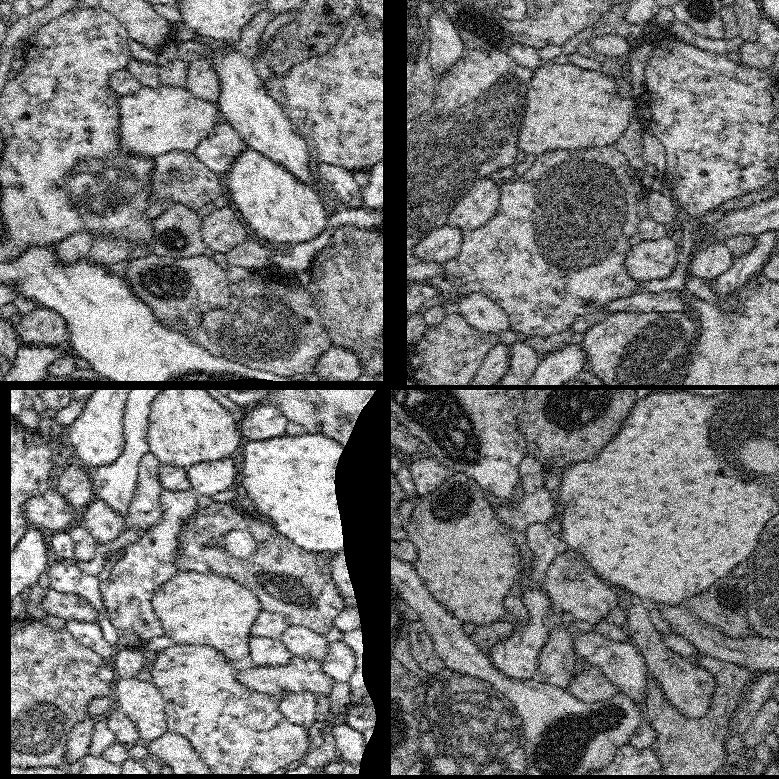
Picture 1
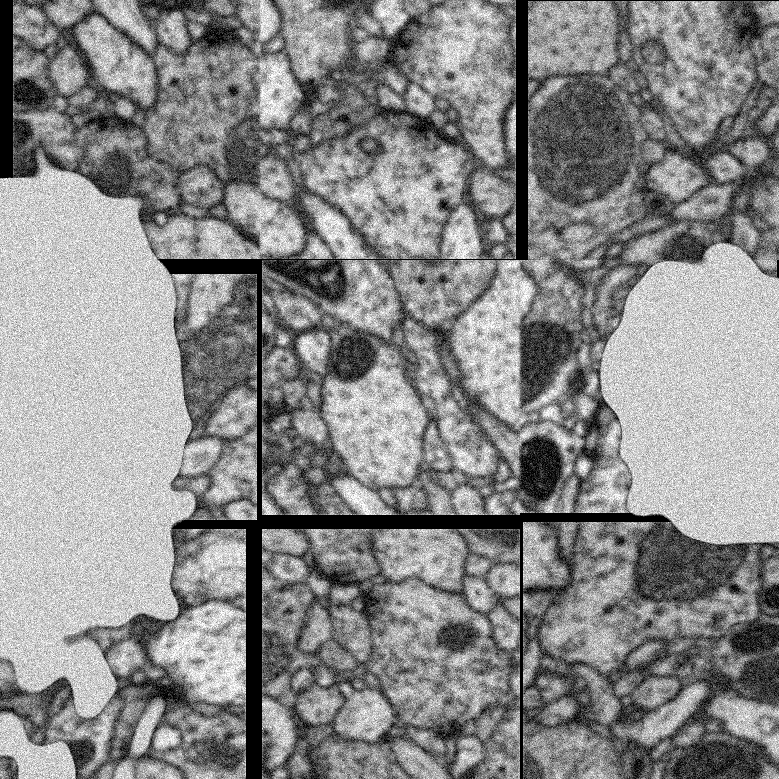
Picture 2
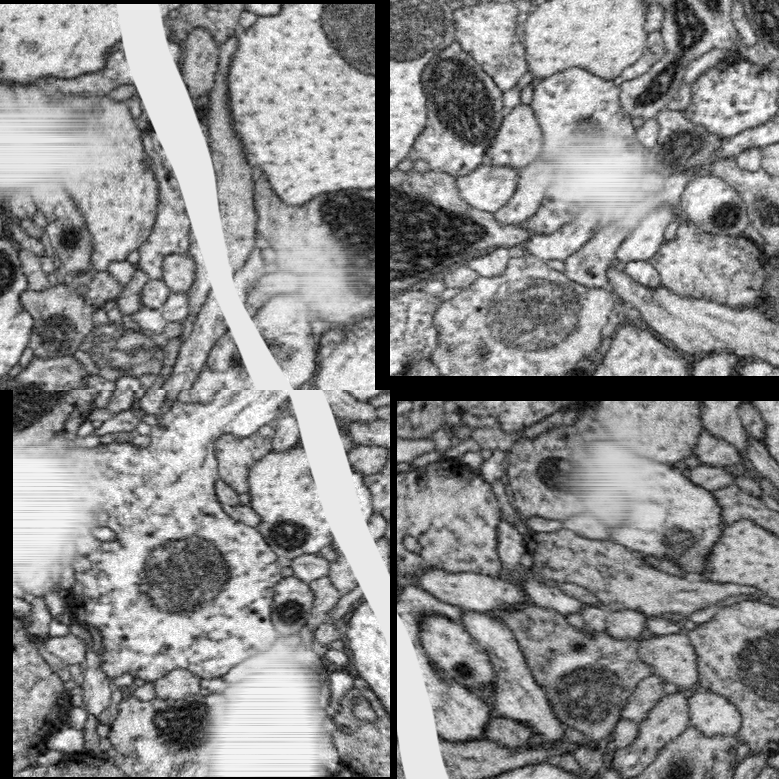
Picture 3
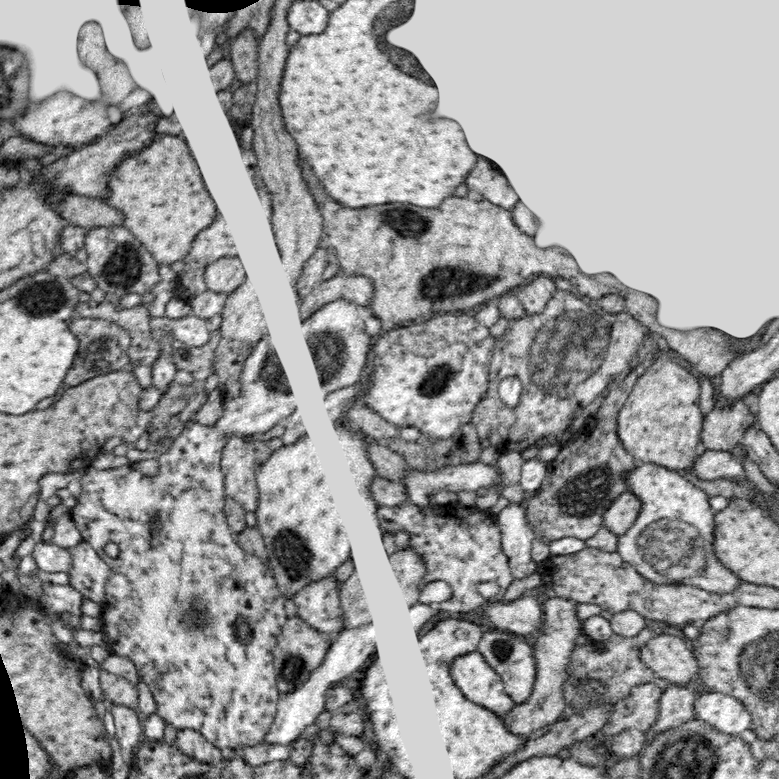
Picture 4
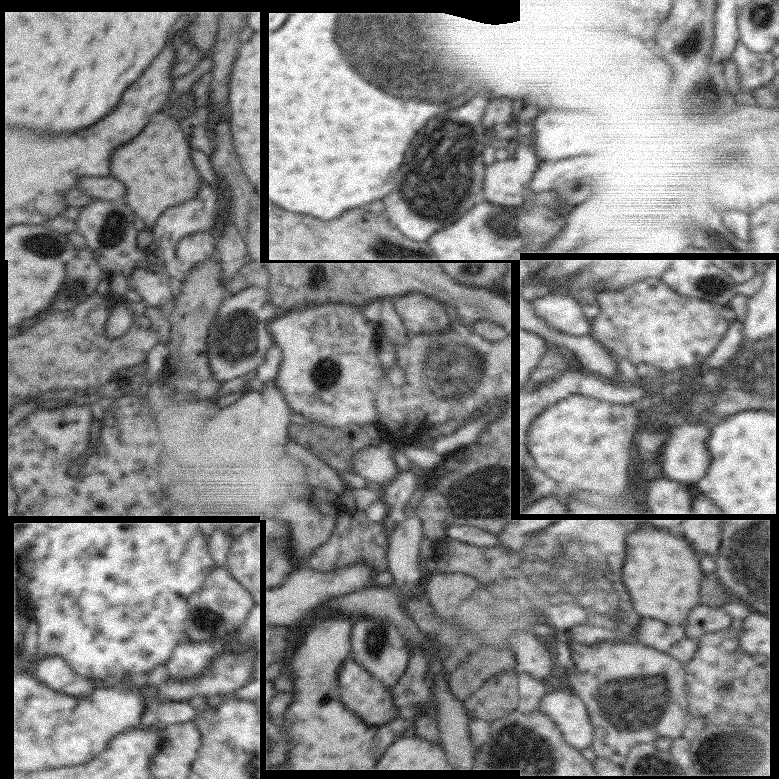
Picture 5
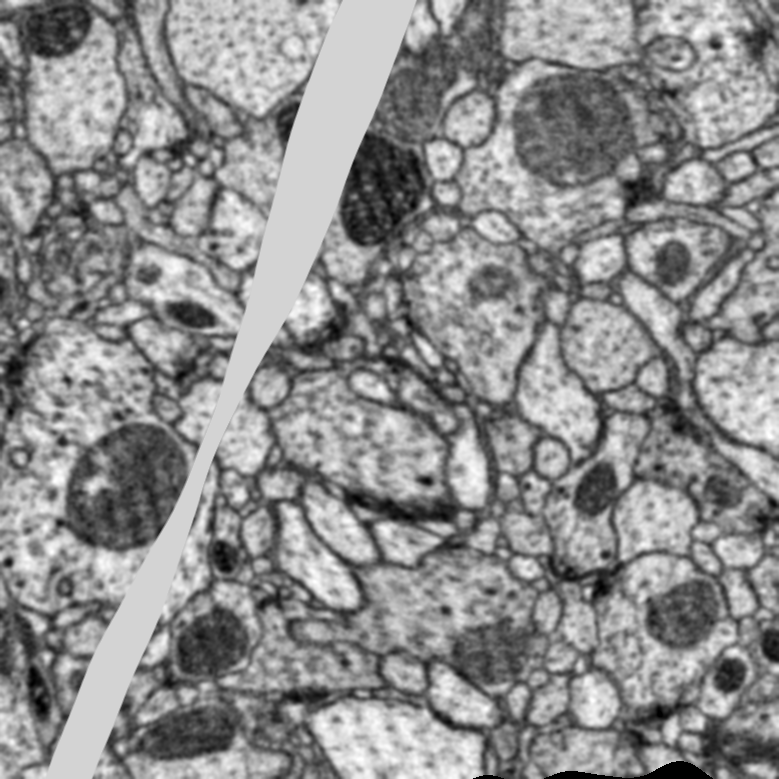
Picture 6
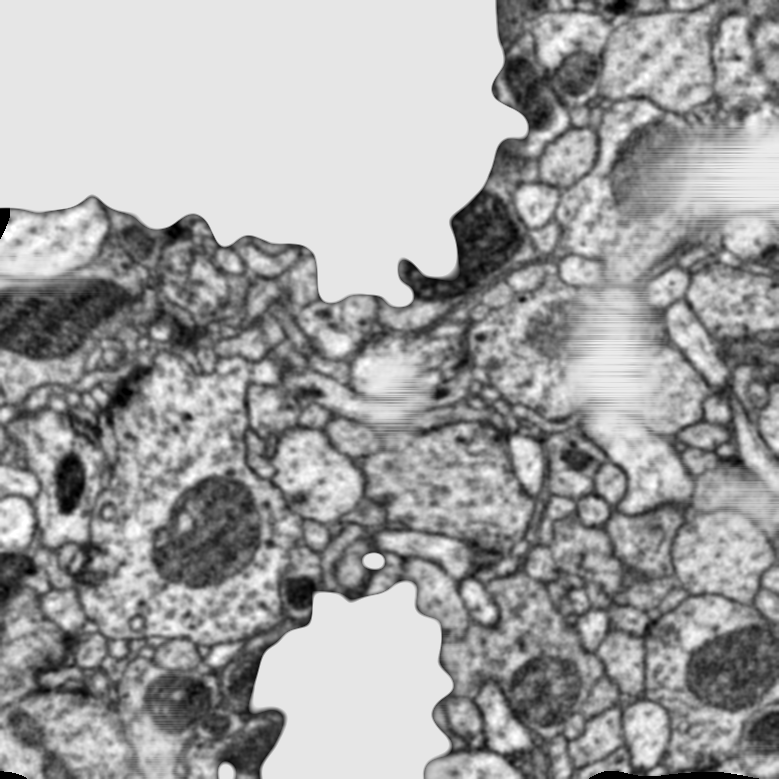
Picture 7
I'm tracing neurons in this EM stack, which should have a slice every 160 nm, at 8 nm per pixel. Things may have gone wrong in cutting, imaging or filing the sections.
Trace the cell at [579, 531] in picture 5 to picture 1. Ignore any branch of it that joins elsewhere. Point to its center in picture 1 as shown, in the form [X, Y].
[98, 435]

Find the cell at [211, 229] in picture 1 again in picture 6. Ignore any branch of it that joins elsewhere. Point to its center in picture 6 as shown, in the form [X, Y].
[258, 529]

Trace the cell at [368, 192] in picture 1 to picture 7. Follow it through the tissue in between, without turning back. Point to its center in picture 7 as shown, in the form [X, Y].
[528, 456]

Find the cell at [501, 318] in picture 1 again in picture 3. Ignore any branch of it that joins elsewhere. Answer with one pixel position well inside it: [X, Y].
[579, 231]

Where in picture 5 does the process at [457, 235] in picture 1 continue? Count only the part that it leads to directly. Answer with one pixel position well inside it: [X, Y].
[488, 235]

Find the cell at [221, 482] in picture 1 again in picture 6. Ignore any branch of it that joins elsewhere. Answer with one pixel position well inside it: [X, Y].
[654, 377]

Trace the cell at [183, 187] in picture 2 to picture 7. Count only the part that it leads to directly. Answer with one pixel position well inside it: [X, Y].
[465, 715]

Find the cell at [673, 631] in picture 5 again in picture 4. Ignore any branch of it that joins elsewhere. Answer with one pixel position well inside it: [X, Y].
[591, 577]

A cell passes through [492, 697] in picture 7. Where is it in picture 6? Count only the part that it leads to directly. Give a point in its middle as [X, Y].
[454, 697]

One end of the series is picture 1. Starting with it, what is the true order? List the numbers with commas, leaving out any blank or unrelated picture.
1, 2, 6, 7, 3, 4, 5

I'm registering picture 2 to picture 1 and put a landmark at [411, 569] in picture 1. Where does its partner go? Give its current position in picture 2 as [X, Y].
[316, 436]

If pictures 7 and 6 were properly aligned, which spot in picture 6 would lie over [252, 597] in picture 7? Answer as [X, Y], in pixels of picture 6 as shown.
[192, 558]

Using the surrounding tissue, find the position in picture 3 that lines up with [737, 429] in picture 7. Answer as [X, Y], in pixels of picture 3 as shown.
[735, 451]

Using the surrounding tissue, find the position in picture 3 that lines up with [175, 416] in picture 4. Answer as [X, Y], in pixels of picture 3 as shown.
[163, 398]

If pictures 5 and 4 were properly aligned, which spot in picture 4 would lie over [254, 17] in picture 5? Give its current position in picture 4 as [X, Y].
[301, 19]

